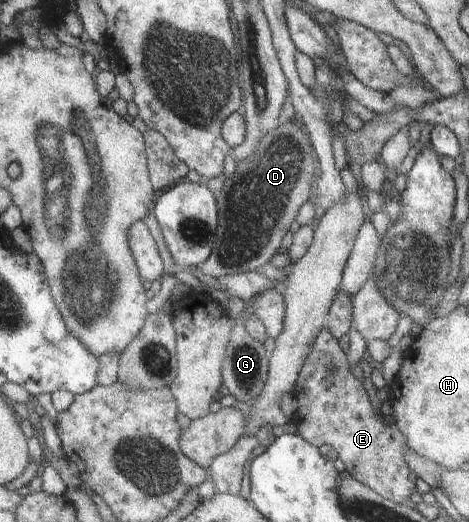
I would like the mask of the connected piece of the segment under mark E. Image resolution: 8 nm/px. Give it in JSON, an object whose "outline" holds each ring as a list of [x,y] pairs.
{"outline":[[[323,327],[315,336],[304,364],[298,371],[292,394],[298,403],[292,422],[297,428],[299,437],[316,448],[320,445],[329,445],[335,449],[337,457],[343,462],[344,471],[353,479],[366,485],[379,497],[405,505],[403,501],[409,498],[411,491],[415,490],[414,480],[417,478],[405,465],[403,457],[404,451],[407,449],[405,438],[396,427],[391,428],[389,425],[383,424],[381,415],[375,416],[373,414],[362,382],[352,376],[352,370],[348,369],[345,353],[339,348],[337,340],[327,328]]]}

